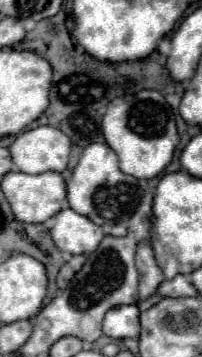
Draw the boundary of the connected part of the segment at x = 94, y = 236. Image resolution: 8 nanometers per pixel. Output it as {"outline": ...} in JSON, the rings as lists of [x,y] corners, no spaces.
{"outline":[[[62,209],[54,217],[54,227],[50,229],[50,233],[56,247],[72,255],[92,253],[100,245],[100,239],[104,239],[100,225],[92,223],[88,217],[72,209]]]}

